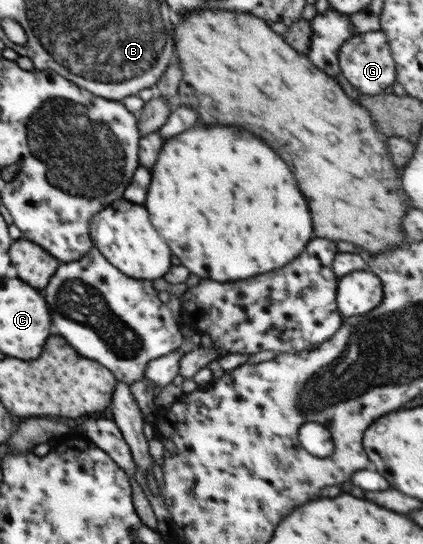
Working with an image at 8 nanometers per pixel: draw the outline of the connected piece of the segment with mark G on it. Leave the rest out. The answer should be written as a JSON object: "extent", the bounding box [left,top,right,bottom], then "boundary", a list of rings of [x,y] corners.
{"extent":[338,31,396,96],"boundary":[[[382,31],[366,32],[356,35],[342,43],[338,49],[338,60],[341,73],[361,93],[375,96],[380,92],[390,91],[396,83],[396,63],[388,45],[388,38]]]}

